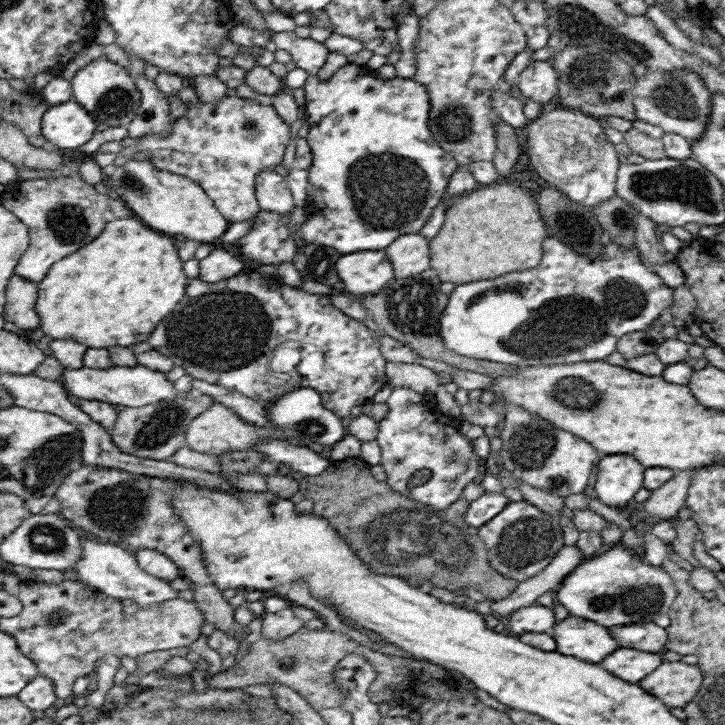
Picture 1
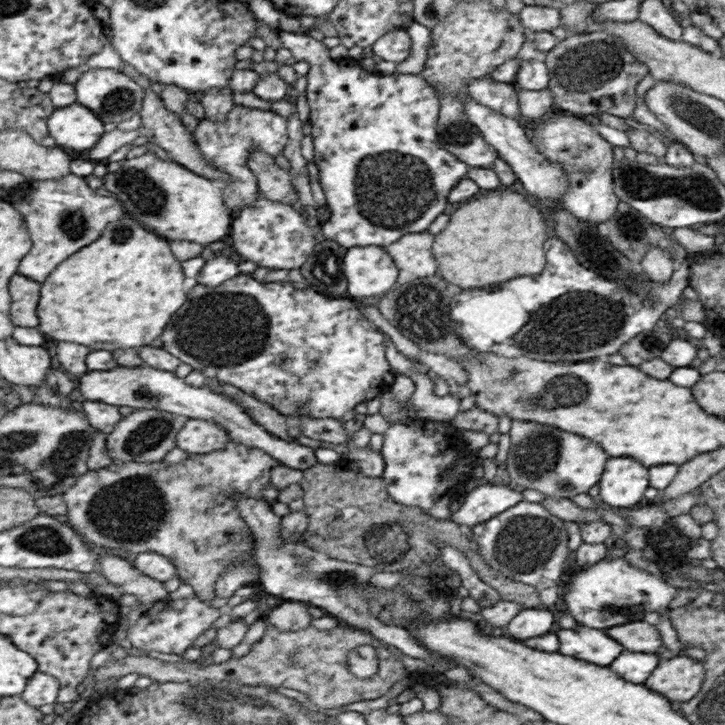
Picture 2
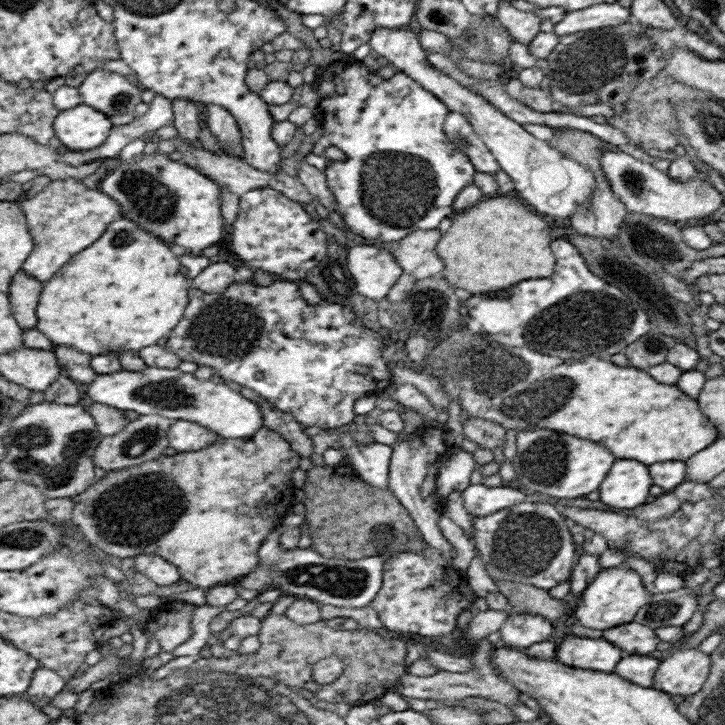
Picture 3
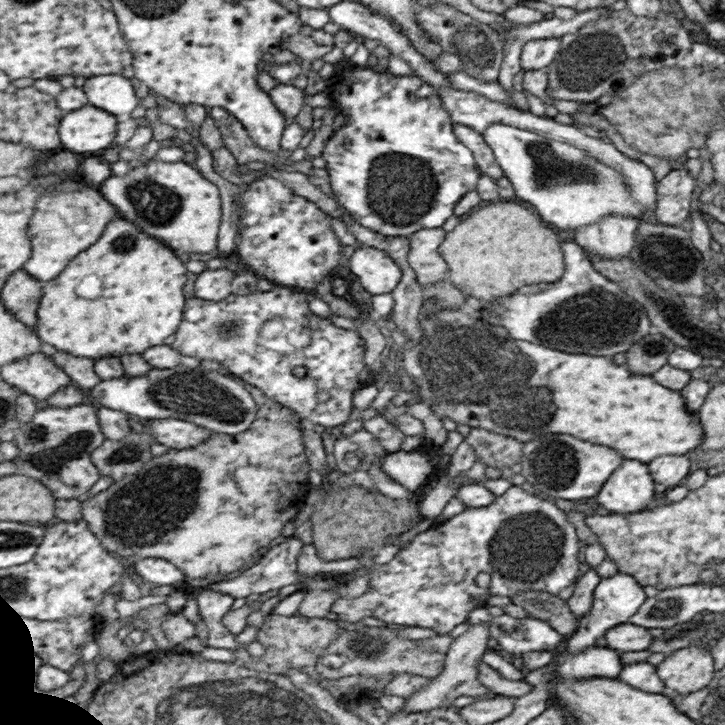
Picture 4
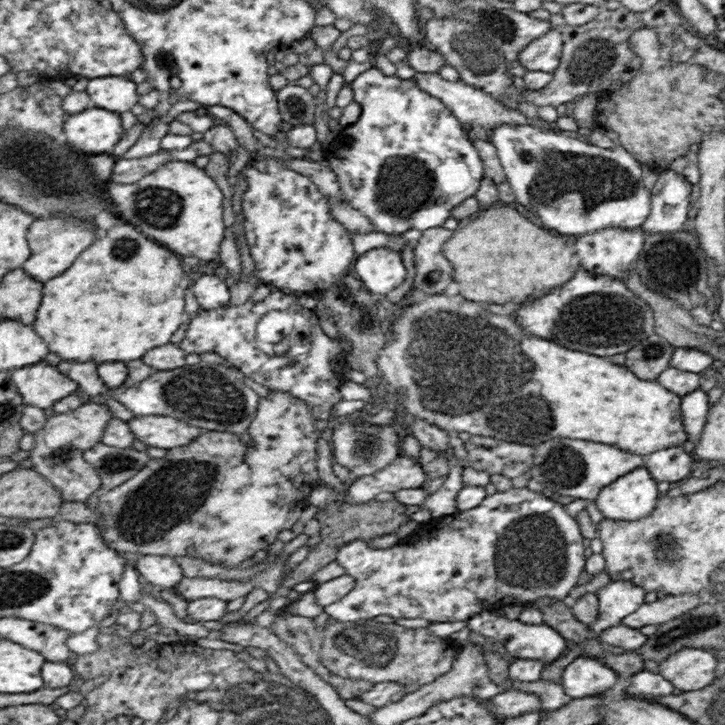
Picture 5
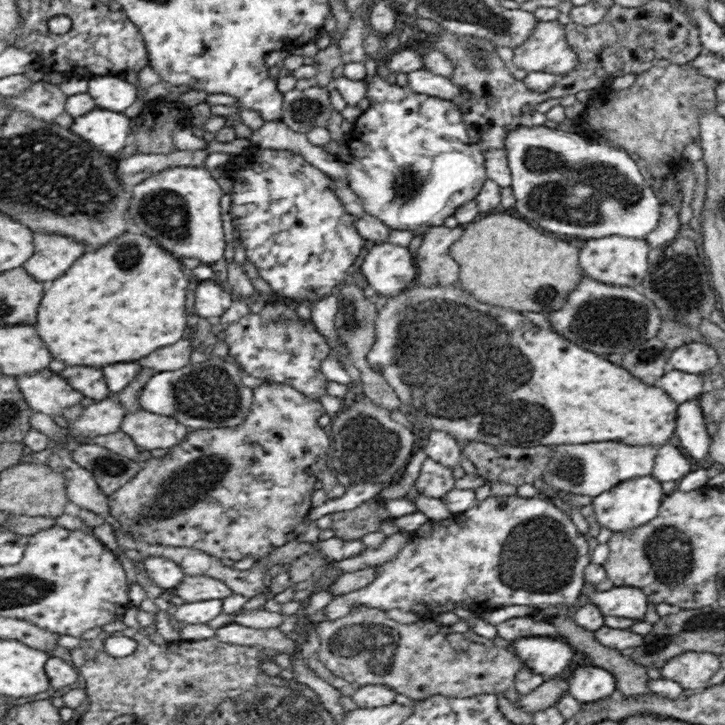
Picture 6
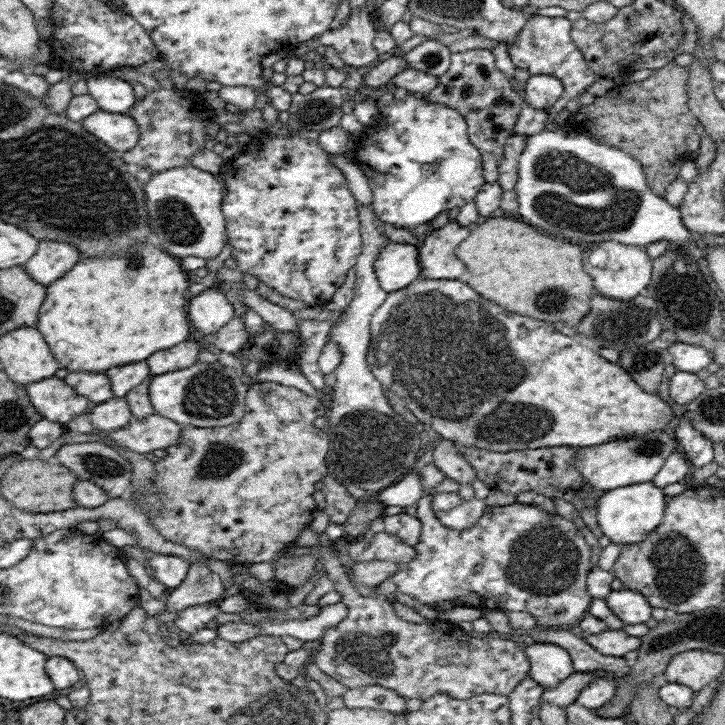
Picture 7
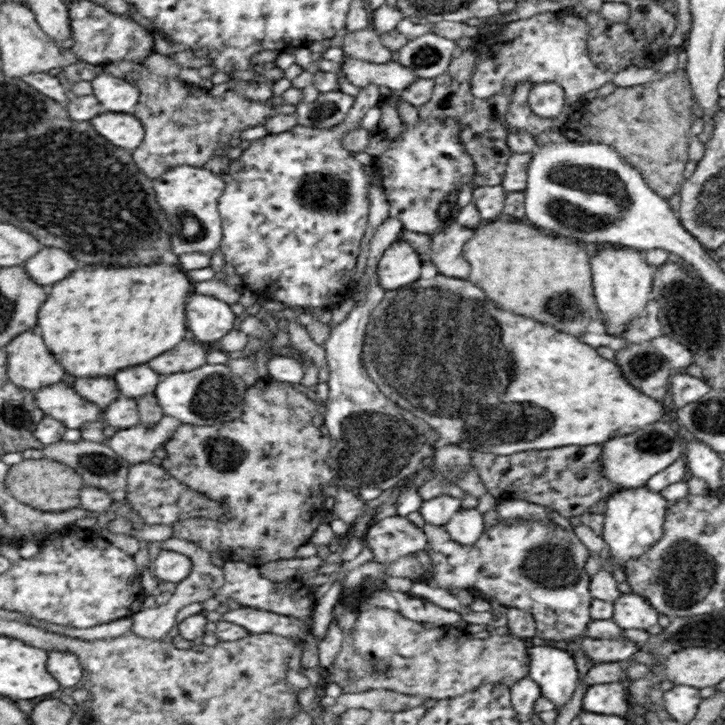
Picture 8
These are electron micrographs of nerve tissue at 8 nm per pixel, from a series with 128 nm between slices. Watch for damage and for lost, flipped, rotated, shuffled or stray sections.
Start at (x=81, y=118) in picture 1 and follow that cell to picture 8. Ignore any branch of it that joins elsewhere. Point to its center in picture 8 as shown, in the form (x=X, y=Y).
(x=127, y=131)

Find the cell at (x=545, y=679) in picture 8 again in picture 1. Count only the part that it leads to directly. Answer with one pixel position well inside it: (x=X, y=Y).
(x=535, y=619)

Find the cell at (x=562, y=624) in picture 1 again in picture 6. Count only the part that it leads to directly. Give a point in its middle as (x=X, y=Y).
(x=589, y=684)

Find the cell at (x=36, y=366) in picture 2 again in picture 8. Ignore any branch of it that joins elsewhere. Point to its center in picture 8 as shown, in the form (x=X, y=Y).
(x=62, y=402)

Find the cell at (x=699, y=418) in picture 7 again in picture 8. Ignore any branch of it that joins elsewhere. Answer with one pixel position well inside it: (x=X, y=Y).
(x=724, y=419)

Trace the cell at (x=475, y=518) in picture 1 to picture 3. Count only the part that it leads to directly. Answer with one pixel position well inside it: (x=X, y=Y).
(x=480, y=501)

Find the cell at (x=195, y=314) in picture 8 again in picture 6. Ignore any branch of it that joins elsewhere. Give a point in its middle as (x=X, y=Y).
(x=212, y=302)

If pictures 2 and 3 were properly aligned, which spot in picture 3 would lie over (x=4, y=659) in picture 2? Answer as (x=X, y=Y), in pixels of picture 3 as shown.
(x=4, y=659)

